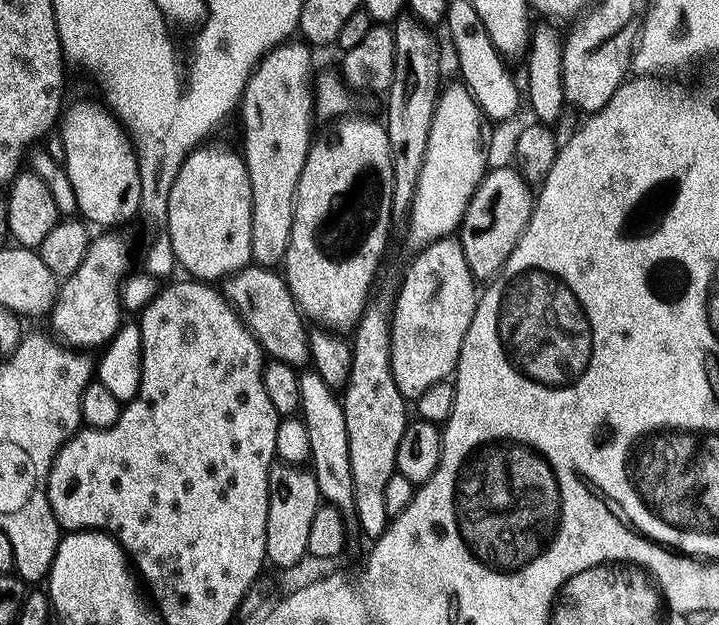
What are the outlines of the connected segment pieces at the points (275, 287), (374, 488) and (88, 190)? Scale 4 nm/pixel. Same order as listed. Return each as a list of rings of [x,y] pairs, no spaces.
[[[259,266],[243,268],[223,281],[222,291],[240,320],[271,359],[286,362],[297,370],[309,363],[310,332],[304,329],[305,317],[279,271]]]
[[[384,296],[369,299],[362,318],[351,337],[352,369],[342,392],[346,434],[350,438],[350,474],[354,474],[355,523],[369,538],[381,536],[388,529],[390,513],[386,506],[388,484],[397,475],[398,442],[410,423],[406,397],[398,390],[390,366],[392,349],[392,314],[394,304]]]
[[[82,100],[65,109],[60,120],[62,130],[62,163],[67,177],[75,190],[75,202],[79,215],[100,226],[124,224],[137,217],[141,204],[141,183],[139,181],[138,157],[135,147],[119,119],[103,104]]]

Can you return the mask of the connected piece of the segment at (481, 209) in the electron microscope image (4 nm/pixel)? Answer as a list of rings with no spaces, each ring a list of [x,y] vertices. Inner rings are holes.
[[[515,167],[488,170],[473,192],[464,220],[458,229],[458,239],[466,262],[477,281],[488,282],[500,273],[500,267],[510,258],[514,246],[522,238],[532,217],[534,188]]]

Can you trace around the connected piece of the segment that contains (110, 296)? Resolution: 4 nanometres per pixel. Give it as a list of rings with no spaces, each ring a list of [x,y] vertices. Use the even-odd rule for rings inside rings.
[[[100,236],[97,240],[95,237],[78,270],[59,285],[50,313],[55,339],[77,350],[100,350],[109,344],[122,323],[120,286],[129,272],[127,242],[120,236]]]

